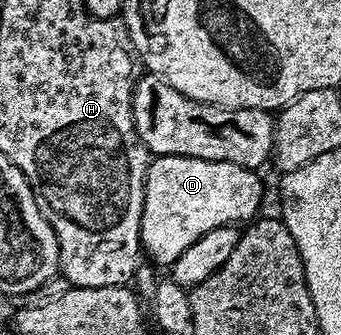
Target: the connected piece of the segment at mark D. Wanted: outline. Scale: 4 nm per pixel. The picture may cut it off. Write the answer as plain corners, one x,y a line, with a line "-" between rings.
157,156
150,162
152,164
147,168
147,181
143,184
143,213
139,220
137,216
137,237
142,251
146,255
148,252
157,263
164,266
174,264
182,252
189,250
189,246
193,246
193,242
197,242
197,238
209,230
226,224
239,226
250,221
263,200
263,184
255,177
258,175
237,164
192,156

